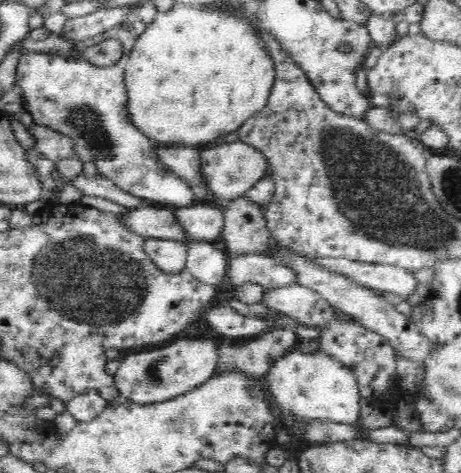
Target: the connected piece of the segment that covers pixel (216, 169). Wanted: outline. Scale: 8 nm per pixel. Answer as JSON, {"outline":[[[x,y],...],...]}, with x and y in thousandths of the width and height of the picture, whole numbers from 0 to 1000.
{"outline":[[[521,296],[447,311],[434,317],[434,347],[447,387],[464,416],[499,427],[525,416],[560,381],[590,372],[590,349],[581,332],[560,317],[560,311],[534,304]]]}

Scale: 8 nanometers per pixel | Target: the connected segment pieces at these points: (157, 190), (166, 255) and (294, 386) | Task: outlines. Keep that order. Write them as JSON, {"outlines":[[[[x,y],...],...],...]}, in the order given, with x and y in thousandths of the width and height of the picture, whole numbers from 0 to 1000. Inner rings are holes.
{"outlines":[[[[208,76],[150,85],[161,97],[161,110],[152,118],[69,110],[52,112],[41,123],[33,178],[39,178],[43,195],[52,199],[54,211],[48,218],[54,237],[69,245],[74,262],[100,266],[132,288],[150,292],[158,304],[154,330],[180,345],[204,342],[210,364],[236,376],[256,397],[354,440],[403,440],[430,431],[432,423],[403,383],[364,359],[364,353],[345,336],[334,300],[284,264],[271,237],[273,190],[269,190],[269,178],[260,173],[260,161],[252,156],[256,148],[243,144],[243,137],[208,144],[202,135],[191,135],[178,116],[182,101],[200,97],[208,85],[213,85]]],[[[317,505],[312,535],[347,577],[377,584],[403,571],[406,520],[397,512]]],[[[633,738],[597,761],[579,784],[584,829],[599,839],[612,873],[638,873],[642,886],[698,886],[768,899],[781,884],[781,841],[766,791],[696,744]]]]}

